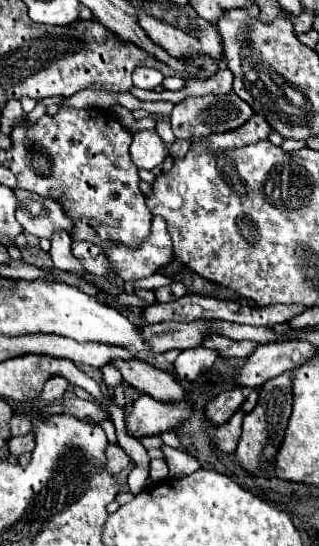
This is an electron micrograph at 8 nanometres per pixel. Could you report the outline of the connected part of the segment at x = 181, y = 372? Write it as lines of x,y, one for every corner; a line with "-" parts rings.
190,348
180,352
180,356
174,362
174,370
176,370
176,378
188,386
190,382
194,382
198,376
202,376
206,370
210,370
214,366
218,358
216,350
208,350
208,348

